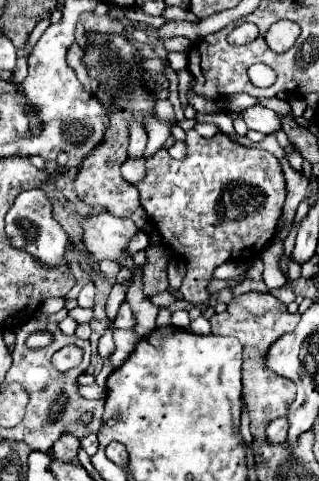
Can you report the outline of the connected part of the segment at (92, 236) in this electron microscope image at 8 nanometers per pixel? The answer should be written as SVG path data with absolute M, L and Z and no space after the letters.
M98 213L84 217L82 225L82 241L90 253L94 253L96 261L108 257L110 261L118 261L128 241L140 230L132 219L118 219L108 213Z

